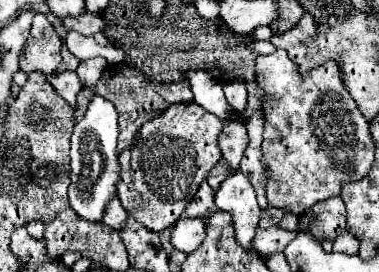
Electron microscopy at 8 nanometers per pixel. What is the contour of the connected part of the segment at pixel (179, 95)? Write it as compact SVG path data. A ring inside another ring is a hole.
M118 63L118 65L108 65L102 73L102 79L96 83L96 93L102 95L104 99L108 99L116 111L118 111L118 127L120 127L120 135L118 135L118 155L120 151L124 151L126 147L132 145L134 135L140 131L140 127L150 119L160 115L170 103L190 103L192 101L192 91L188 81L180 81L180 83L152 83L146 81L144 75L134 69L128 67L126 63Z

